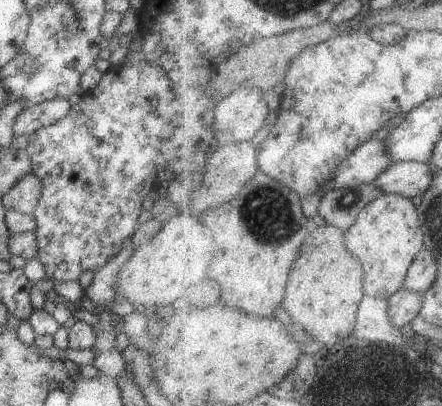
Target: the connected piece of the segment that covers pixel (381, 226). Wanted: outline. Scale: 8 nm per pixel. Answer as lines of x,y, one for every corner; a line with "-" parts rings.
384,194
361,212
358,221
346,233
348,247
364,262
366,294
390,299
405,288
409,271
426,246
420,207
409,197

